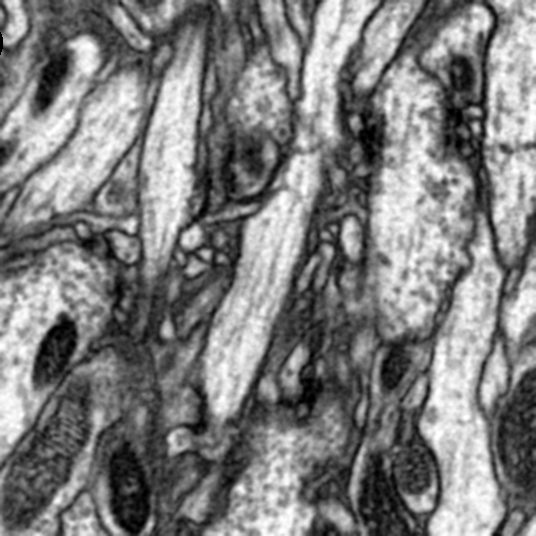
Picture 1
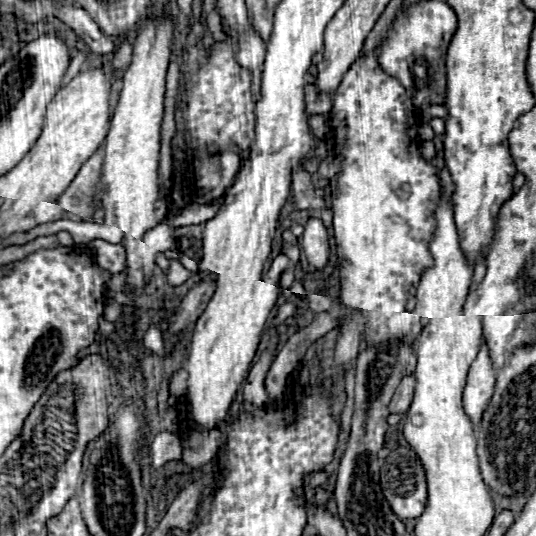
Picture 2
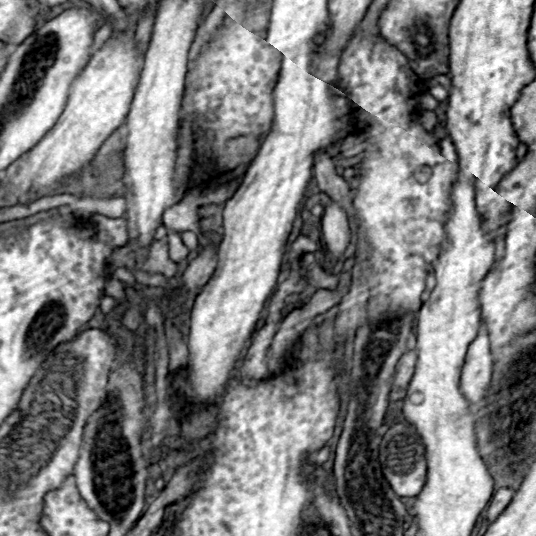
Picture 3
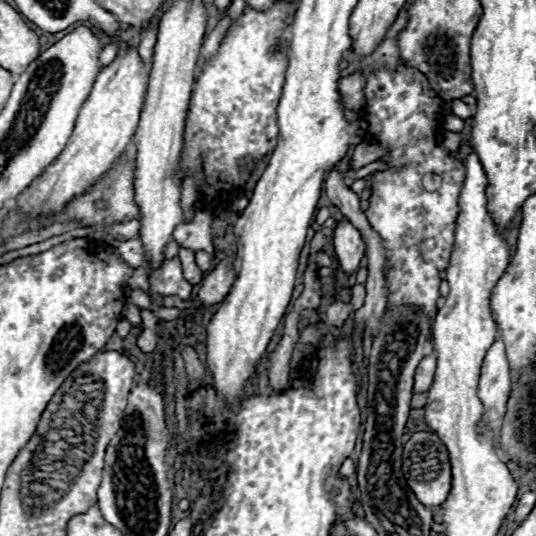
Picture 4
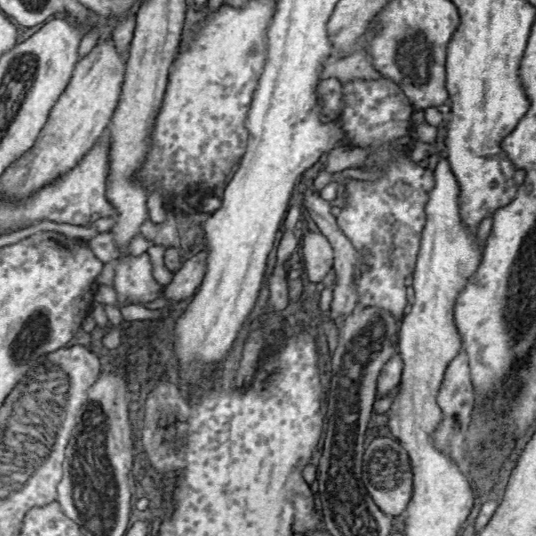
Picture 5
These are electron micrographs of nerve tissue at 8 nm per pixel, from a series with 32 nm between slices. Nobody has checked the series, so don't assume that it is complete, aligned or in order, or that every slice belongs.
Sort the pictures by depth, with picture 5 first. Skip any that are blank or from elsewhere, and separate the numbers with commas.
5, 4, 3, 2, 1

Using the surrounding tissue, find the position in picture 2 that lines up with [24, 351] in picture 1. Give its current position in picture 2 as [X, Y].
[9, 361]

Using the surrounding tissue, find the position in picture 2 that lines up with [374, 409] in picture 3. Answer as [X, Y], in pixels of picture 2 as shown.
[376, 431]

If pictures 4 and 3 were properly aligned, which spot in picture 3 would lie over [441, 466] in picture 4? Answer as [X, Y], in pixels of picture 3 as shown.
[419, 458]

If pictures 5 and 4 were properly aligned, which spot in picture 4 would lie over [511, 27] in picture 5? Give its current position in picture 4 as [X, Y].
[535, 15]

